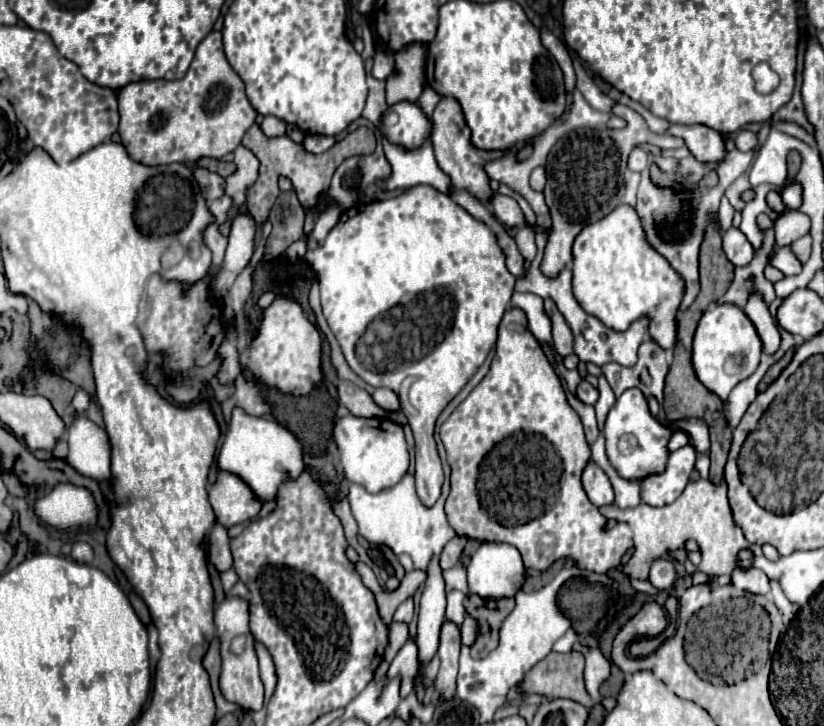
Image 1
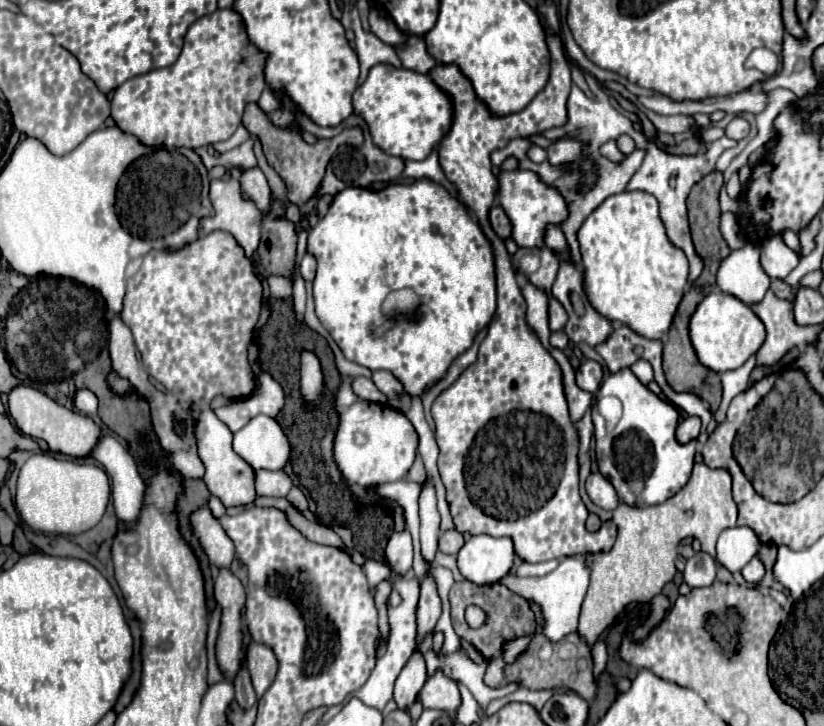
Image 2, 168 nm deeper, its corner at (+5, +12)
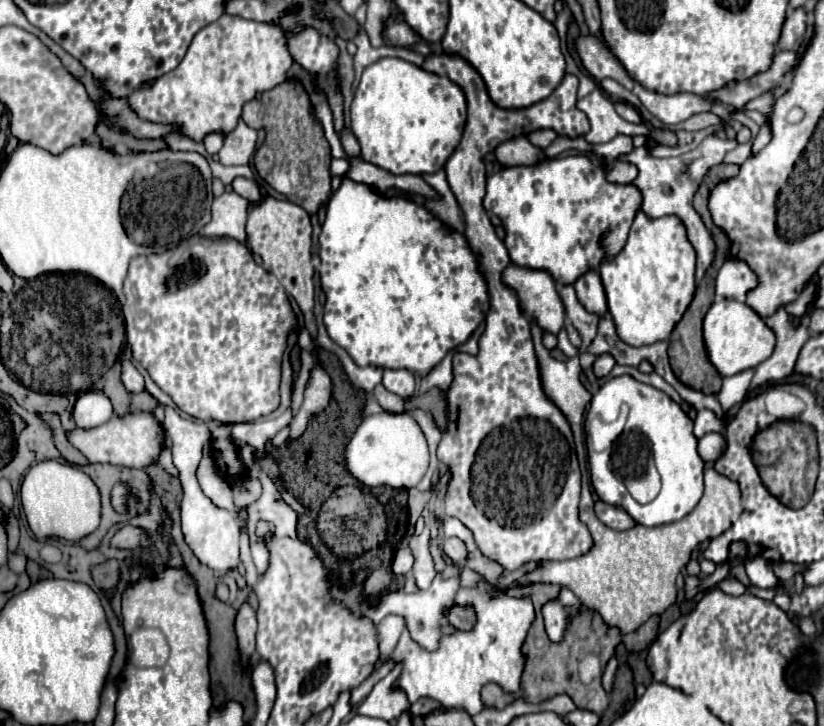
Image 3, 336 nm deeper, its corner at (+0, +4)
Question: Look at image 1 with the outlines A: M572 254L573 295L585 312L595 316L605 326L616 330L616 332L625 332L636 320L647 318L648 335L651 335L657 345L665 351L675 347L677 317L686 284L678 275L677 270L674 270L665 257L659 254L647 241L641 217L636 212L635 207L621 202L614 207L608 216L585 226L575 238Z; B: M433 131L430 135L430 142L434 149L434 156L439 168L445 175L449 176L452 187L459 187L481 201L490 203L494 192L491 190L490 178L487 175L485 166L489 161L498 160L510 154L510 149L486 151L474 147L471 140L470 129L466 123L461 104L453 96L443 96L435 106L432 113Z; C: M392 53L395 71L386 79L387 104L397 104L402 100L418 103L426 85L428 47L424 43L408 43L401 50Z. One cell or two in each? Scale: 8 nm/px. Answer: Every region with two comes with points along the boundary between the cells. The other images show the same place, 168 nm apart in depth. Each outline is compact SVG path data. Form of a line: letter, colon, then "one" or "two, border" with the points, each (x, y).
A: one
B: one
C: one

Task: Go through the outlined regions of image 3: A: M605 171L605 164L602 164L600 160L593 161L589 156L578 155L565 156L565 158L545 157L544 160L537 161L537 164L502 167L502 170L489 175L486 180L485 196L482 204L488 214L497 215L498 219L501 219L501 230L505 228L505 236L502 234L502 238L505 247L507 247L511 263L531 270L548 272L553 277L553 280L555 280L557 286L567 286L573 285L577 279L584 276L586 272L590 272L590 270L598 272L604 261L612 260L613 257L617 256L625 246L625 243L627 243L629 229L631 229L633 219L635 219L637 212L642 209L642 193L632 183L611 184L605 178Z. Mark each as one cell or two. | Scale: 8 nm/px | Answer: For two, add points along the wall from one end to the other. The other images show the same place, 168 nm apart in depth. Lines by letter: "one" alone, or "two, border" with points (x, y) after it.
A: one

